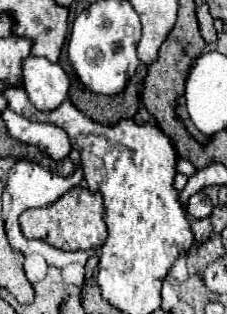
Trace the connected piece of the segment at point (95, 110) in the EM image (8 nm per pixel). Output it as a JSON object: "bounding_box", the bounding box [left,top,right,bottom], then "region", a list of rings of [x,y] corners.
{"bounding_box":[60,48,146,124],"region":[[[62,48],[62,52],[60,52],[60,66],[66,70],[66,74],[70,78],[70,90],[68,90],[70,102],[80,112],[84,112],[88,118],[92,118],[100,124],[116,124],[118,120],[132,118],[138,112],[140,90],[142,90],[142,82],[144,82],[144,76],[146,76],[146,66],[144,64],[128,80],[124,92],[114,94],[114,96],[104,96],[104,94],[96,94],[96,92],[88,90],[78,80],[74,70],[70,68],[66,48]]]}

